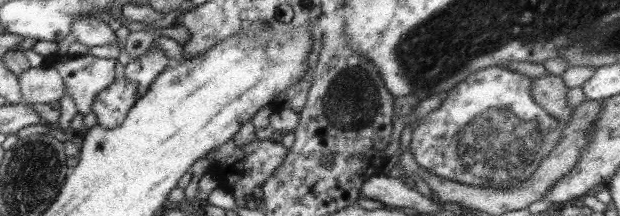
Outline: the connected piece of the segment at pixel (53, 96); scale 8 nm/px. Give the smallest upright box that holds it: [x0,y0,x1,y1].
[17,68,64,105]

